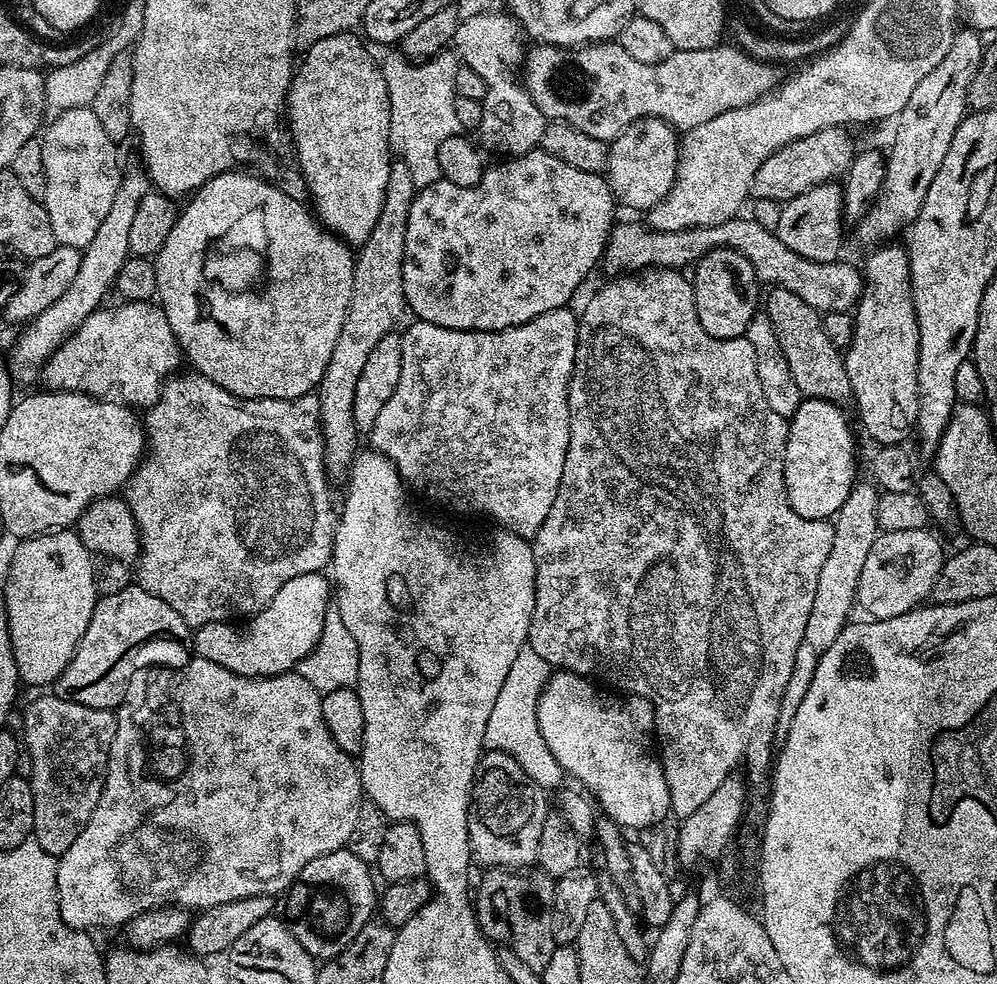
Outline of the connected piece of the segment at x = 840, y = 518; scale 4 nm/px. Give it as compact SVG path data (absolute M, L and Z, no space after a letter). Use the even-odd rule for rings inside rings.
M853 483L846 502L834 517L834 546L830 546L830 554L826 562L822 562L822 574L818 574L818 590L814 594L814 606L810 610L810 618L806 622L806 630L802 634L802 642L798 646L796 656L792 659L790 682L786 682L784 693L780 699L780 709L776 715L777 737L788 735L794 722L794 714L798 714L798 706L802 706L802 698L806 698L806 690L810 690L810 682L818 670L818 662L834 646L838 634L849 623L848 615L852 612L852 604L857 603L856 591L862 574L862 566L866 566L866 554L874 546L878 535L876 511L880 492L877 485Z

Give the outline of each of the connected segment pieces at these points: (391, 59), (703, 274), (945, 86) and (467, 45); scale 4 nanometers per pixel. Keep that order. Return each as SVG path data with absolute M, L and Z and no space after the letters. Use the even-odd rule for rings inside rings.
M441 54L431 60L413 62L403 55L388 56L382 60L388 97L390 98L391 151L410 169L417 189L425 188L441 179L438 150L446 138L461 135L458 114L454 114L454 74L458 67L455 55Z
M715 248L695 261L694 268L696 313L706 334L719 340L744 336L748 324L758 312L756 299L760 296L761 285L754 266L737 248Z
M960 30L953 35L946 58L942 58L942 62L938 62L938 66L934 66L934 70L930 70L930 74L926 74L918 86L914 86L906 106L898 113L892 156L890 152L884 170L884 186L876 193L876 199L867 213L855 225L856 236L864 244L876 246L887 241L884 240L887 236L896 236L903 228L905 231L922 210L926 190L930 190L930 182L934 182L934 174L938 174L942 158L946 158L946 150L950 150L950 142L966 115L968 84L972 80L972 73L980 67L981 33L967 31Z
M480 12L477 16L461 19L454 37L455 47L460 47L458 56L467 67L473 68L488 82L488 93L482 101L482 122L478 129L479 143L489 153L501 152L501 157L525 156L539 145L546 117L534 103L523 83L508 80L512 70L517 69L520 48L516 43L522 37L522 29L511 15L500 12Z

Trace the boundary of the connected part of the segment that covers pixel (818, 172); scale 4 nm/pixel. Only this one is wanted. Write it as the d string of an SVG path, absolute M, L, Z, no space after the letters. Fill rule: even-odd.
M839 127L823 128L814 134L806 134L794 142L783 144L774 154L770 154L764 159L762 166L758 166L758 174L754 176L751 195L756 200L779 200L783 202L793 200L795 196L802 194L806 190L810 190L814 186L827 184L835 181L837 178L843 177L847 173L848 167L852 164L854 155L852 140L844 132L847 131L841 130Z

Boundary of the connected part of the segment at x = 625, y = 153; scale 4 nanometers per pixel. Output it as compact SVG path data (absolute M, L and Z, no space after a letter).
M644 116L635 120L622 134L611 141L608 150L606 179L615 199L632 208L653 208L672 188L676 180L676 163L680 161L677 129L664 120Z

